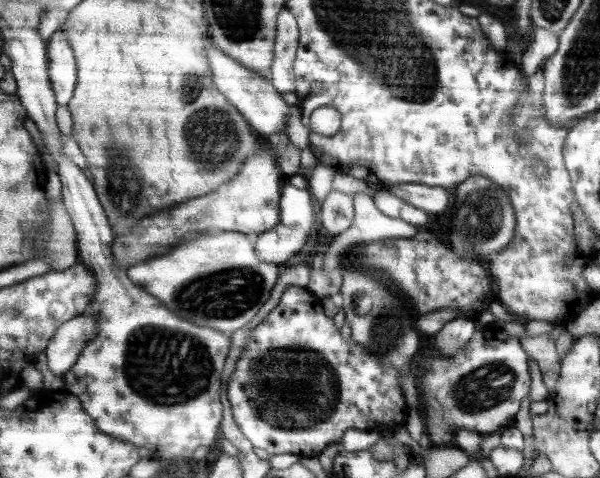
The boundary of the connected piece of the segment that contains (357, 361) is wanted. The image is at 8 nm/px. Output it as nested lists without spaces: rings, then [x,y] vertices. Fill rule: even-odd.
[[[288,286],[284,290],[278,306],[252,329],[248,344],[235,365],[236,370],[227,386],[228,404],[232,407],[234,420],[253,448],[262,448],[270,455],[318,457],[326,446],[340,442],[348,429],[370,431],[384,426],[398,429],[405,426],[408,418],[409,406],[397,379],[399,373],[354,339],[344,340],[334,322],[324,314],[321,299],[301,286]]]

